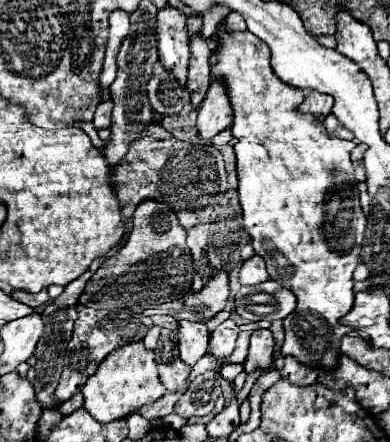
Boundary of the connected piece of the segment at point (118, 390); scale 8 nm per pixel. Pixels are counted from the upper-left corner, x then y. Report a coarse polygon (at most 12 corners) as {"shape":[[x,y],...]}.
{"shape":[[131,342],[83,386],[101,424],[157,402],[155,354]]}

